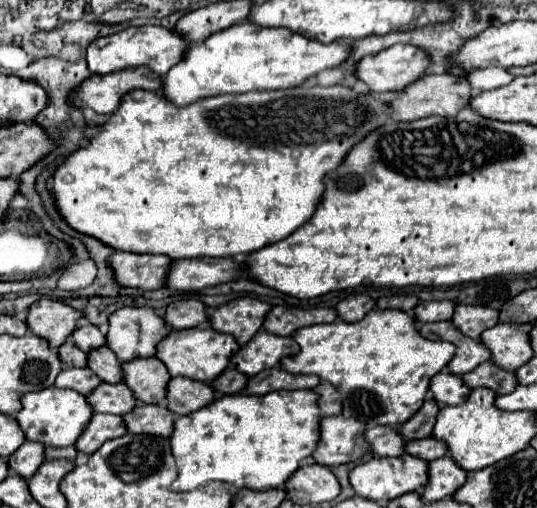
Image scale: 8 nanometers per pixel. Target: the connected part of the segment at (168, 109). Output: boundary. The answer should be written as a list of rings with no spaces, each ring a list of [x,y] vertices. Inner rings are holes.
[[[312,87],[312,89],[280,89],[280,91],[260,91],[260,93],[242,93],[242,95],[220,95],[208,97],[202,101],[194,101],[186,107],[174,107],[164,101],[160,93],[134,89],[122,97],[120,107],[108,115],[106,123],[100,125],[100,131],[88,141],[88,147],[80,147],[68,155],[68,159],[56,167],[54,171],[54,201],[62,219],[78,233],[90,235],[114,251],[130,251],[130,253],[154,253],[166,255],[172,259],[194,259],[194,257],[244,257],[252,251],[258,251],[266,245],[286,239],[300,225],[304,225],[314,207],[318,205],[324,183],[322,177],[340,165],[342,157],[372,129],[384,125],[388,121],[390,107],[384,101],[376,101],[372,97],[360,97],[348,87]]]

